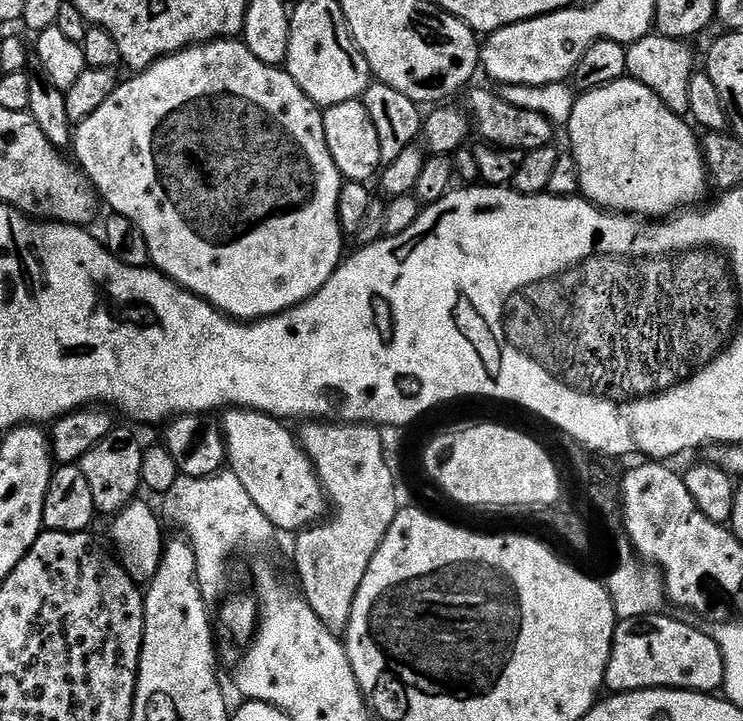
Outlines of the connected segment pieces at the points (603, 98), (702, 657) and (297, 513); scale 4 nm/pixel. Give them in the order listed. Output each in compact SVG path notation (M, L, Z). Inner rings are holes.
M621 78L612 84L603 84L601 88L581 91L579 95L572 101L566 127L568 144L572 147L572 164L576 167L576 180L580 183L579 195L583 199L605 212L641 218L664 218L697 203L697 145L688 144L687 126L674 113L659 108L652 101L655 100L653 93L636 80Z
M645 614L634 620L621 619L610 636L610 647L606 652L606 663L602 668L602 684L612 694L640 694L646 688L678 688L686 692L711 693L722 676L720 654L716 642L707 631L699 632L680 620L668 616Z
M229 407L218 421L226 445L226 464L230 472L238 478L246 493L254 502L254 506L262 510L277 530L285 528L289 534L303 530L317 519L320 508L316 505L316 494L312 490L312 467L307 453L284 430L281 421L274 416L267 416L264 412L253 412L247 408Z

